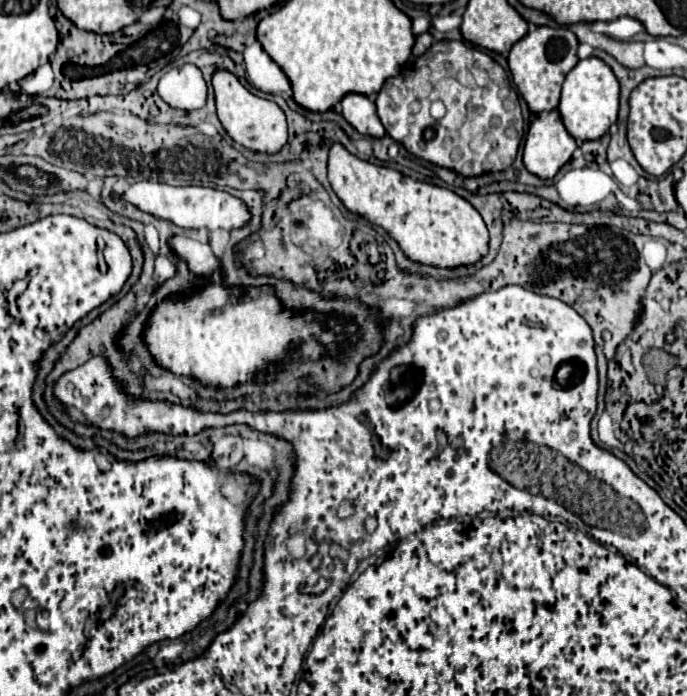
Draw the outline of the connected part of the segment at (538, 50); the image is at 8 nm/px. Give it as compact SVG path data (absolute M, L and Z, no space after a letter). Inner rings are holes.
M538 26L532 32L528 32L522 40L518 40L510 54L508 54L508 66L512 72L512 80L524 100L528 102L532 112L548 112L558 106L560 100L560 90L564 84L566 74L576 66L578 56L578 40L568 28L548 28L548 26Z

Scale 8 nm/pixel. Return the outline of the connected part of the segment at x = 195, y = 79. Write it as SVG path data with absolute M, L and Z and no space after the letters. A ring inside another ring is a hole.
M184 64L160 78L158 94L174 108L196 110L206 102L206 82L194 64Z

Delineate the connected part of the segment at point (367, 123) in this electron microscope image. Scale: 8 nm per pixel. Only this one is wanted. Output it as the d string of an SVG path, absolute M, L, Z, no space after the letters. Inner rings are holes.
M346 94L340 102L342 116L360 132L360 134L370 134L372 138L382 138L384 126L380 118L376 116L376 106L374 102L364 96L364 94Z

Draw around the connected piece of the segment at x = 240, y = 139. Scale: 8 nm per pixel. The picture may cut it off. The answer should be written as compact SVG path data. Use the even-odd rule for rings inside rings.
M216 70L212 76L212 86L214 86L214 96L216 96L218 118L234 142L242 144L248 150L268 152L268 154L278 152L286 144L286 140L288 140L286 116L276 102L254 96L228 70Z

